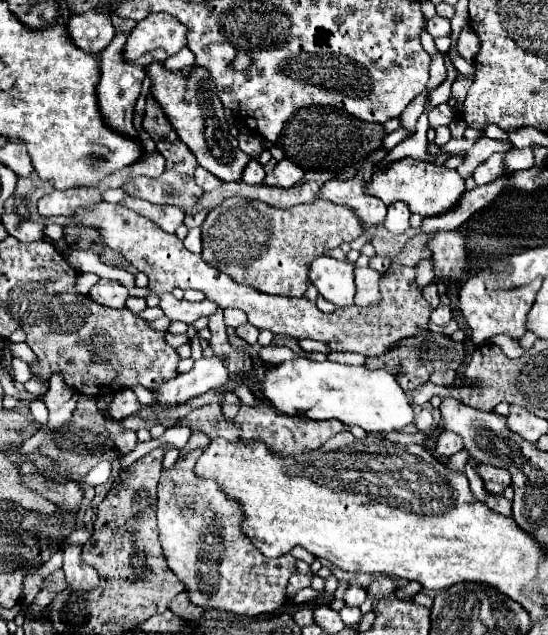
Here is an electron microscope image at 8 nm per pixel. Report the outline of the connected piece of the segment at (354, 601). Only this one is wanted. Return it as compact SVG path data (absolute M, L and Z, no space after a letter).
M348 587L348 591L344 593L344 605L346 607L360 607L366 599L366 591L364 587Z

